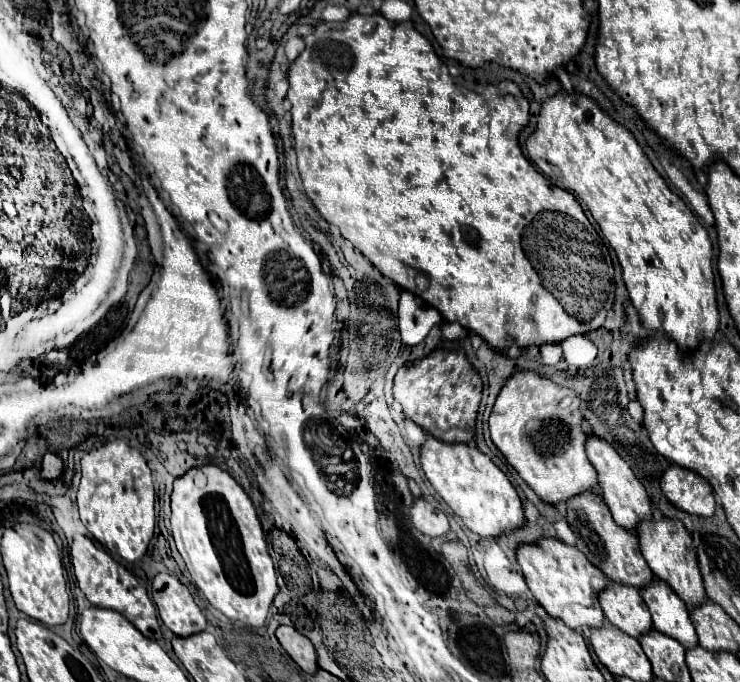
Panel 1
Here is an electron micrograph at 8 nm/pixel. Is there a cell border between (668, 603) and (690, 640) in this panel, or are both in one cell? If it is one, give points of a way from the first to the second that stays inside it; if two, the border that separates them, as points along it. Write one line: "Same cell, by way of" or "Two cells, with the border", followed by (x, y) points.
Same cell, by way of (683, 624)

